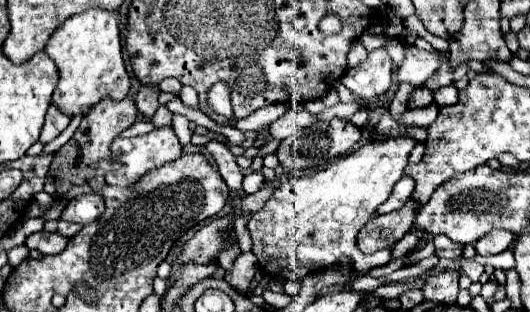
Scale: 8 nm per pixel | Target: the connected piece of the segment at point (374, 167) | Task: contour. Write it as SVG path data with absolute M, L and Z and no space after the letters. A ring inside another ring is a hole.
M400 136L382 140L376 144L368 142L352 154L332 160L332 164L322 172L292 178L292 180L280 184L272 192L272 196L264 204L264 208L260 212L256 212L248 222L248 232L252 238L252 252L258 258L258 264L270 276L274 276L278 280L300 280L304 274L310 274L314 270L324 270L344 256L350 258L360 272L376 268L376 266L386 266L392 259L394 246L378 250L373 254L362 254L356 246L356 234L372 218L374 210L382 202L386 202L394 184L402 178L404 168L408 164L408 156L414 146L416 146L414 140L400 138Z

